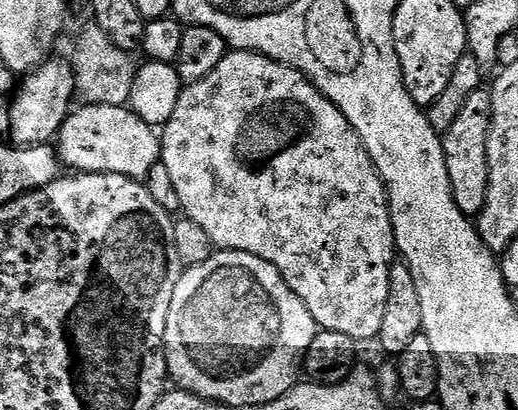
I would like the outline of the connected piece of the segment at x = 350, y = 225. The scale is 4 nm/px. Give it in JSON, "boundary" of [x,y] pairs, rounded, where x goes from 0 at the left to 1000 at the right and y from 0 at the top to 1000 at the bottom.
{"boundary":[[[440,127],[438,139],[427,144],[427,154],[419,154],[419,163],[411,163],[411,173],[396,183],[396,193],[388,193],[388,202],[373,202],[351,220],[332,285],[311,315],[311,400],[326,407],[334,456],[342,463],[342,485],[349,485],[351,527],[380,544],[396,563],[396,573],[403,573],[417,610],[473,612],[481,622],[512,632],[512,641],[527,641],[566,720],[573,720],[573,729],[581,729],[589,749],[597,749],[597,768],[604,768],[618,805],[674,817],[674,827],[689,837],[722,834],[730,824],[743,771],[743,739],[751,739],[751,671],[757,646],[766,637],[747,456],[674,290],[666,290],[653,261],[585,180],[558,159],[506,139],[502,129]]]}

